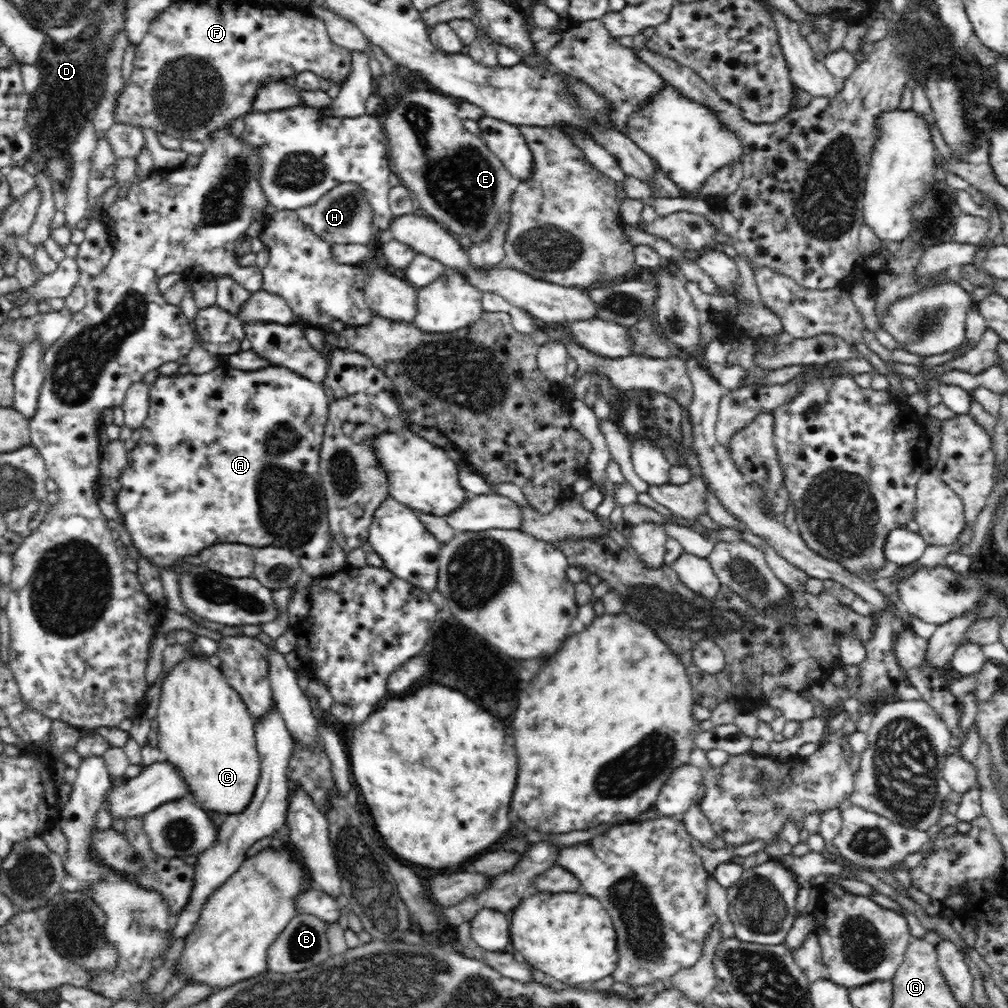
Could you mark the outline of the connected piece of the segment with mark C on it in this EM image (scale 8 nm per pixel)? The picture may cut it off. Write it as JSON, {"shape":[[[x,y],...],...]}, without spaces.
{"shape":[[[182,660],[161,681],[156,745],[182,773],[191,797],[209,813],[237,814],[252,800],[261,772],[255,720],[245,702],[224,682],[222,668],[206,660]]]}

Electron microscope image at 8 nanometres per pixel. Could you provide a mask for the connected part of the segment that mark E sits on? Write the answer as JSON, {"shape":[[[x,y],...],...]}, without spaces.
{"shape":[[[411,90],[388,110],[384,116],[384,132],[389,146],[389,160],[394,164],[395,176],[414,198],[420,208],[440,222],[452,235],[467,236],[472,243],[488,240],[492,230],[502,219],[503,210],[509,204],[512,192],[519,181],[514,178],[503,162],[486,146],[484,140],[470,133],[456,112],[458,103],[451,97],[435,90]]]}

